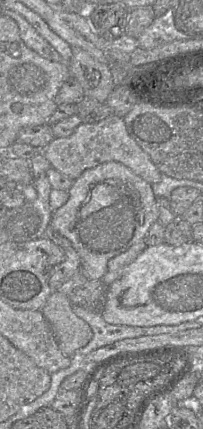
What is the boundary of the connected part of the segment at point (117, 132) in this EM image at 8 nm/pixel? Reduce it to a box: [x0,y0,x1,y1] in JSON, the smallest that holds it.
[41,113,161,184]

